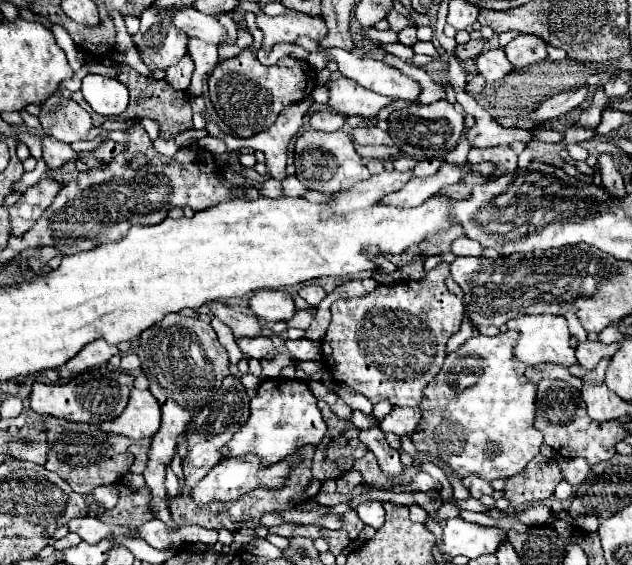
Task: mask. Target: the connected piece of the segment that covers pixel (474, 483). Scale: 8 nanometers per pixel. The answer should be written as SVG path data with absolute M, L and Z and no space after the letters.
M472 474L472 476L468 476L468 478L464 478L462 480L462 486L470 492L470 498L480 498L480 496L484 496L484 494L492 494L494 490L490 488L490 482L484 482L482 478L476 478L476 474Z

